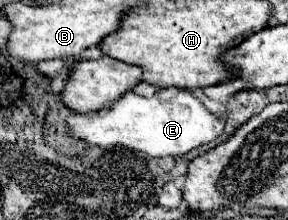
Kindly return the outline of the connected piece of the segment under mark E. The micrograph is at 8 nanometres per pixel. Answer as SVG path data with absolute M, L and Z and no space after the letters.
M181 91L171 101L153 97L139 97L125 93L107 107L93 113L73 113L67 119L67 135L97 147L125 147L147 157L179 157L191 149L217 139L223 133L225 121L209 113L191 93Z

